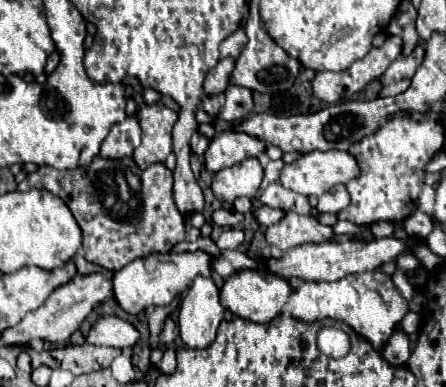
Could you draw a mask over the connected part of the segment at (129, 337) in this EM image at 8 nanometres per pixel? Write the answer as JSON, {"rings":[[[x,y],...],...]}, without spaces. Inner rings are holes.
{"rings":[[[101,317],[87,335],[87,343],[115,347],[115,349],[133,347],[137,341],[139,341],[139,331],[131,323],[119,317]]]}

